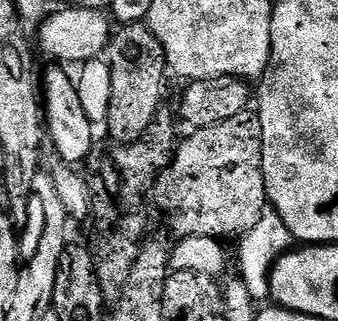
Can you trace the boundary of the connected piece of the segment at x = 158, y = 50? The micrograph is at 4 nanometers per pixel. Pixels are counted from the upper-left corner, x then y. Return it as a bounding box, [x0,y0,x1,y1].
[107,21,165,146]

